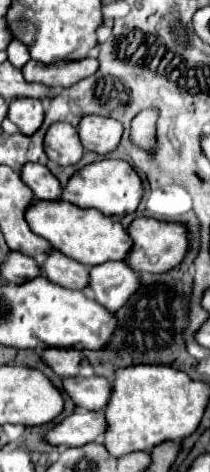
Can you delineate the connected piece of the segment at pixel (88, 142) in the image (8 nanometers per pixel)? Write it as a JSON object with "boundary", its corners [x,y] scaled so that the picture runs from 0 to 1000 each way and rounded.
{"boundary":[[[400,248],[400,256],[381,256],[371,265],[371,282],[410,320],[505,328],[505,324],[533,324],[571,307],[590,269],[552,252]]]}

